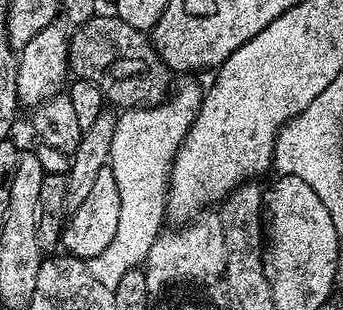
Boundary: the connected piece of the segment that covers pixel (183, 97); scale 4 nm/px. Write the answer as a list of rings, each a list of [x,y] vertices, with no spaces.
[[[189,81],[172,90],[171,96],[162,101],[160,105],[147,105],[136,109],[124,110],[118,116],[115,127],[115,139],[111,139],[111,155],[108,166],[113,169],[115,183],[119,189],[119,227],[116,228],[115,239],[108,244],[99,255],[95,255],[87,261],[87,273],[94,281],[103,283],[103,287],[114,289],[119,287],[119,279],[131,269],[136,269],[145,260],[145,256],[151,251],[151,243],[162,232],[164,221],[167,221],[167,202],[169,199],[169,172],[173,161],[177,158],[179,147],[191,127],[191,123],[197,117],[203,96],[202,86]]]

